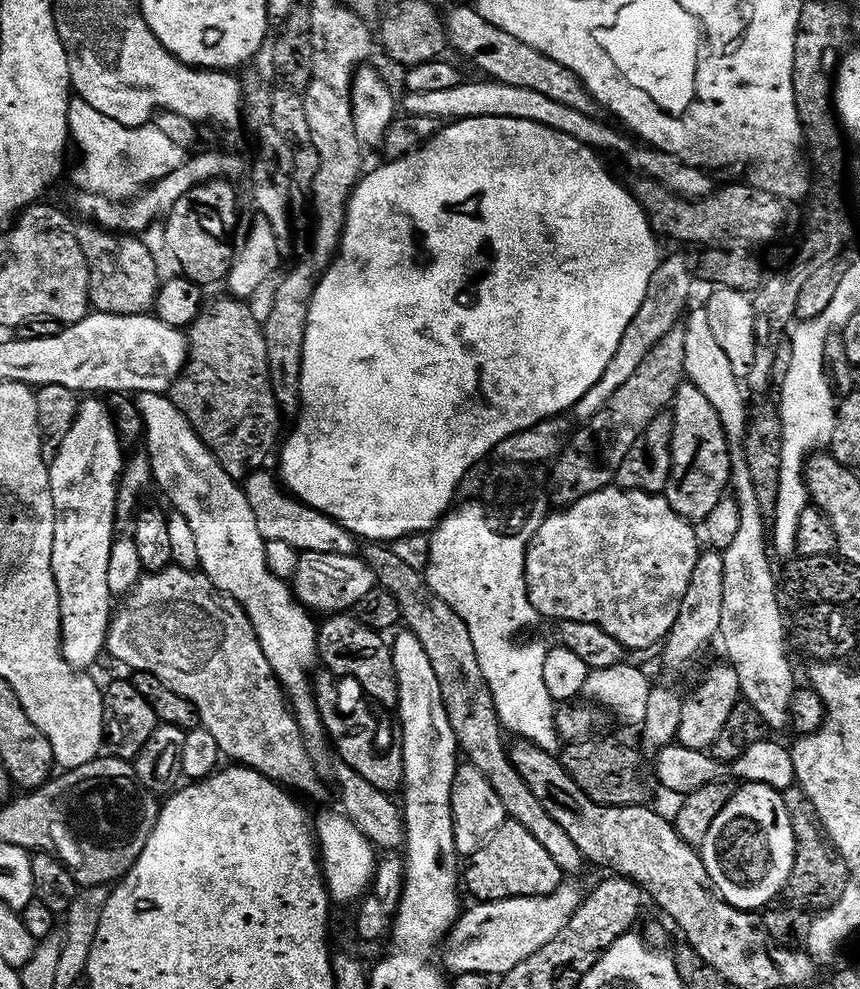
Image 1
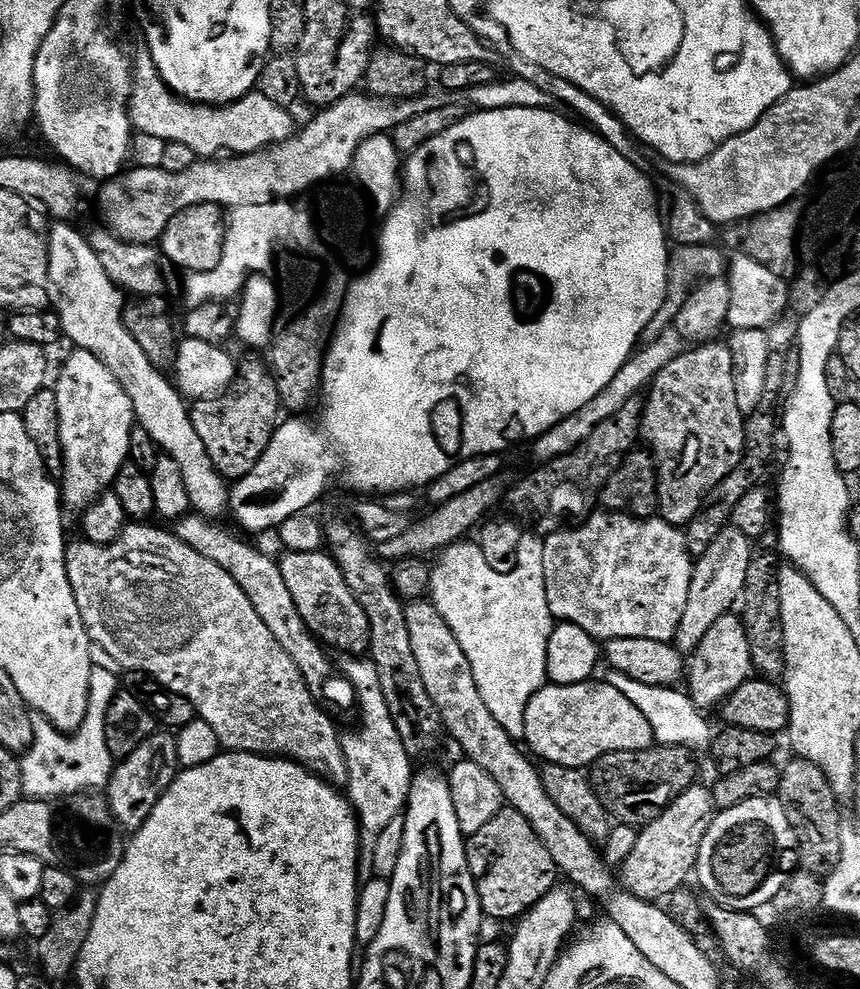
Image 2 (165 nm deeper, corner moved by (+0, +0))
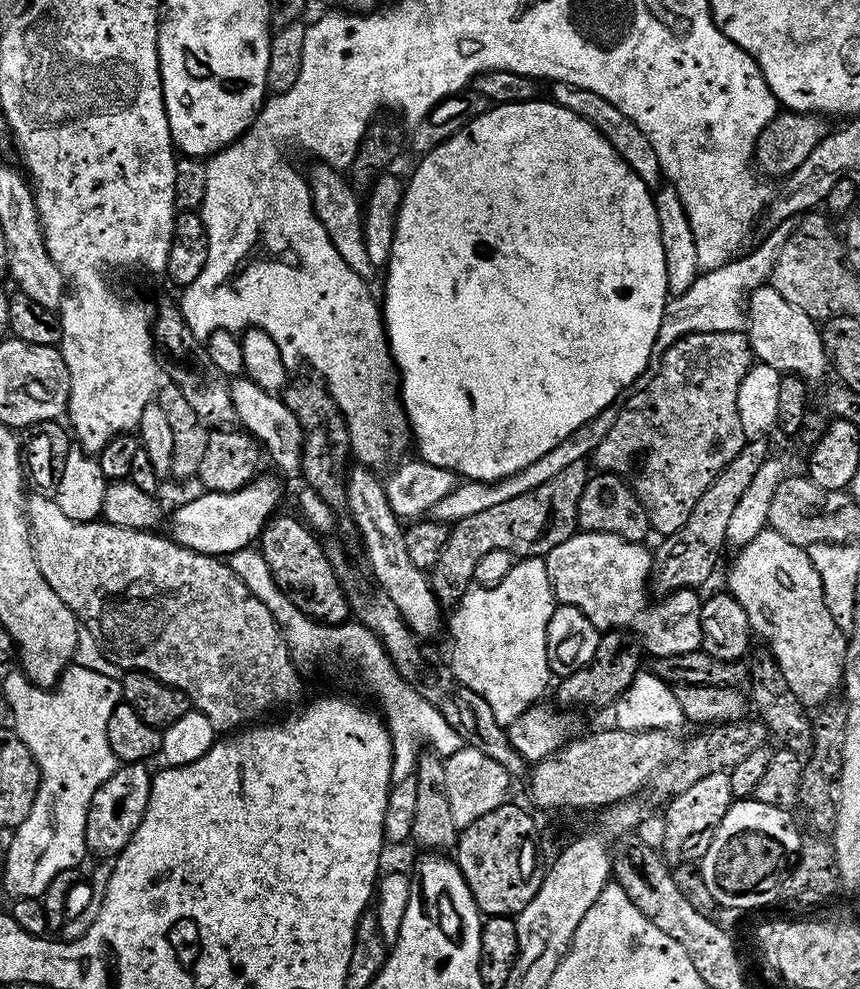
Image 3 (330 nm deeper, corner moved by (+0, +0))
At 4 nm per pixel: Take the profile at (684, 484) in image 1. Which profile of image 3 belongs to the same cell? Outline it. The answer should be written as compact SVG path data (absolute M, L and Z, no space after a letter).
M723 332L722 334L693 334L678 342L666 355L659 372L637 396L627 397L628 405L617 415L611 428L604 433L604 439L596 447L594 461L601 473L621 476L634 490L642 502L652 523L653 533L667 538L678 534L694 506L702 502L702 494L738 458L744 449L746 437L742 422L738 418L738 390L742 378L754 366L751 342L744 332Z

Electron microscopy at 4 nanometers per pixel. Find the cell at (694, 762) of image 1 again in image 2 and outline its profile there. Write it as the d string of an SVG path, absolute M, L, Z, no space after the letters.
M584 681L578 684L546 684L532 696L526 708L523 741L542 758L541 761L582 770L591 767L598 758L607 753L629 753L631 750L650 749L655 745L653 727L650 726L650 722L638 706L634 706L612 684L598 681Z

